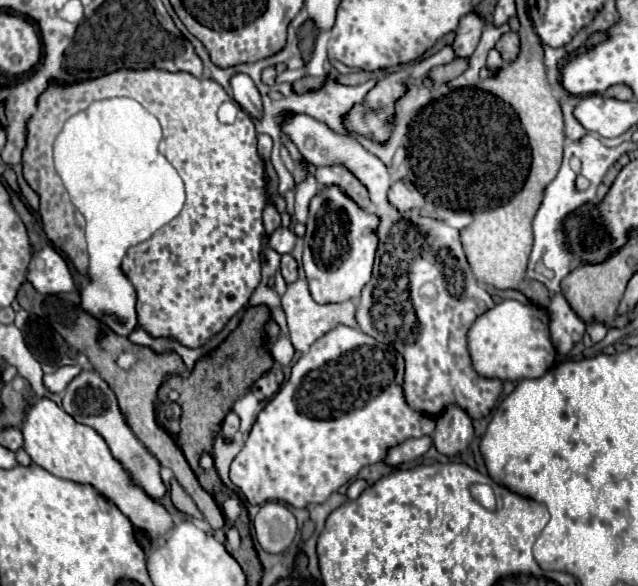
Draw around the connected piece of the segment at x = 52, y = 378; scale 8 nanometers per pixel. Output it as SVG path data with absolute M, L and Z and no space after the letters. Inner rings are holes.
M74 364L74 366L62 366L62 368L58 368L54 374L44 374L44 386L46 386L46 390L52 392L52 394L62 392L62 390L68 386L68 382L70 382L80 370L82 370L82 368Z

